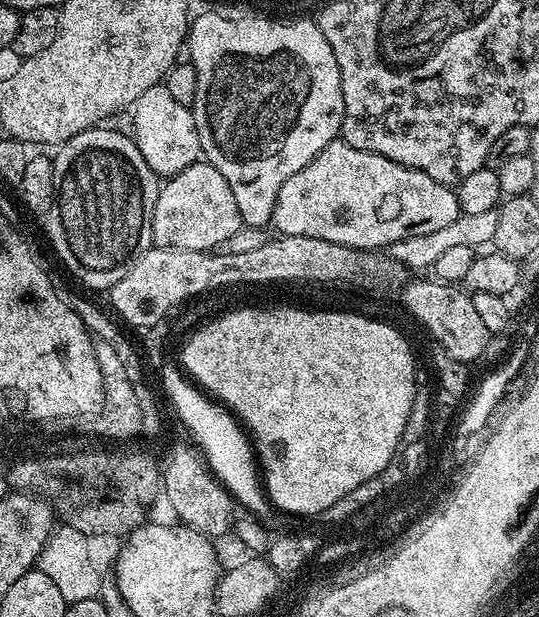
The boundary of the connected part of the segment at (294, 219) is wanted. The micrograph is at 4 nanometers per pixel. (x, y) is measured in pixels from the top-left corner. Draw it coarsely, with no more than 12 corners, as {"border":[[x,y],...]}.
{"border":[[329,143],[270,225],[379,252],[446,228],[452,187]]}

